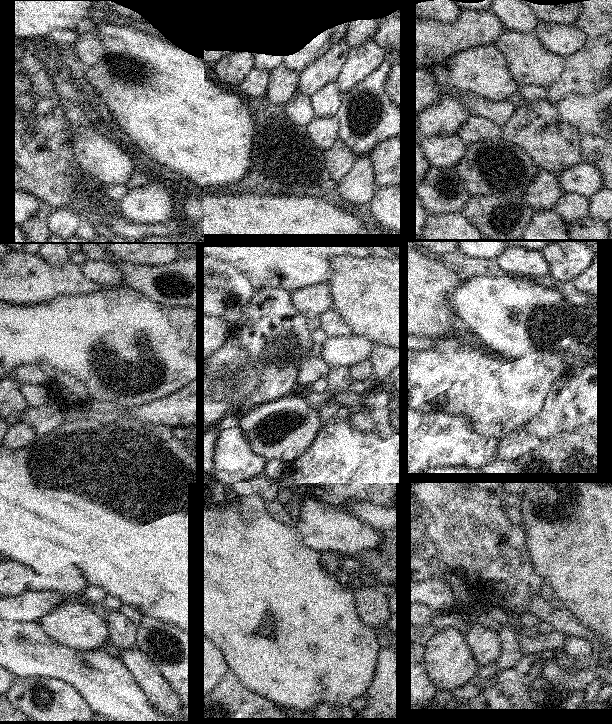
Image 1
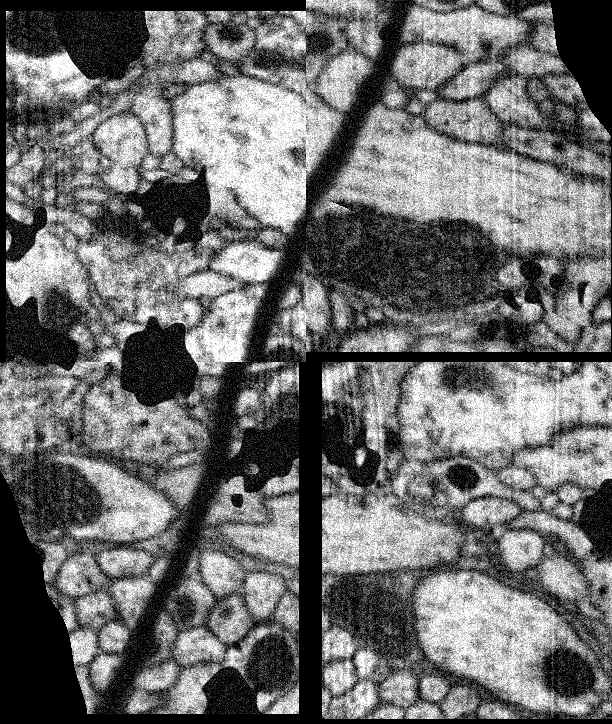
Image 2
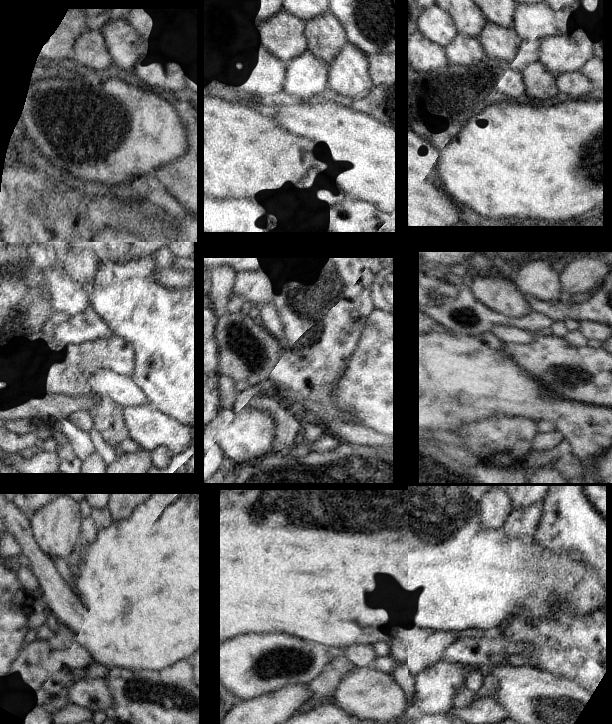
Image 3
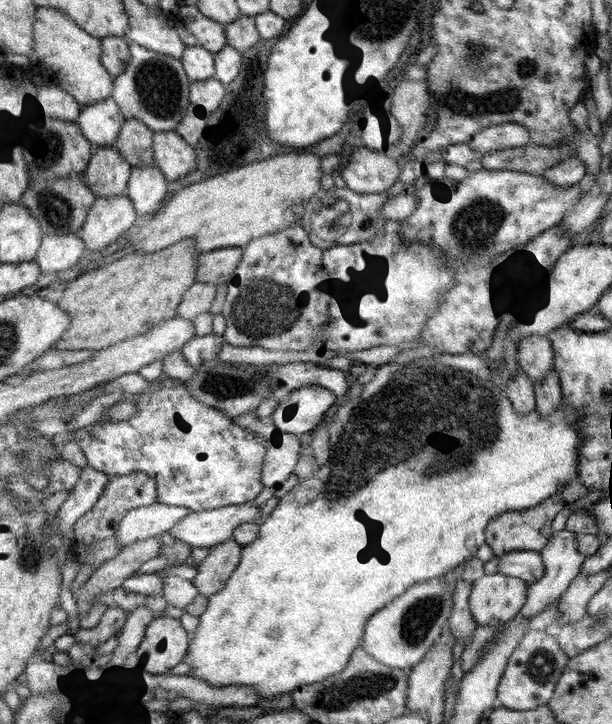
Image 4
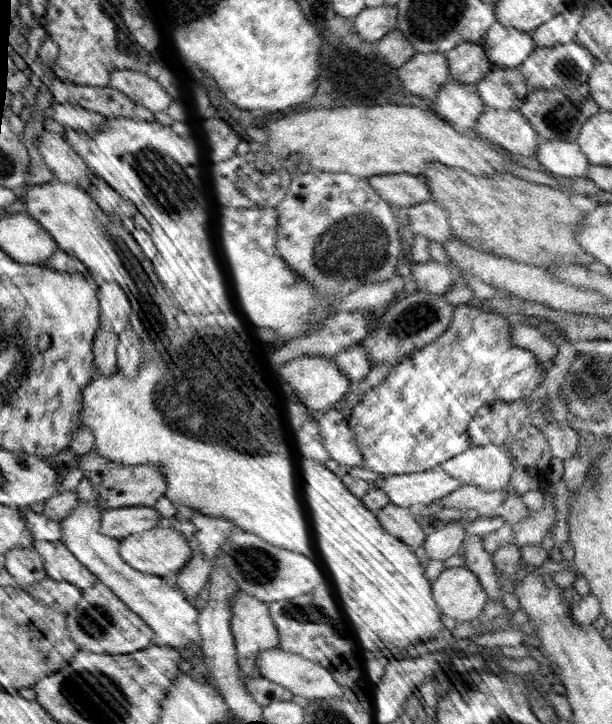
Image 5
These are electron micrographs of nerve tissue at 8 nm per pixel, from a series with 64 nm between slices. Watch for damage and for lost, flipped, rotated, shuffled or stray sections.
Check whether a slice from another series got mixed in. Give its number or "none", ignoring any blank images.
none

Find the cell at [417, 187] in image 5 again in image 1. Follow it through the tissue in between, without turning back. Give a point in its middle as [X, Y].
[313, 301]

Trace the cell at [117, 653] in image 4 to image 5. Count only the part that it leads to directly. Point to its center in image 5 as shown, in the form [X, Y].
[478, 562]

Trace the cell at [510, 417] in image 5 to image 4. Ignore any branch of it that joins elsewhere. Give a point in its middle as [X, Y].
[96, 541]

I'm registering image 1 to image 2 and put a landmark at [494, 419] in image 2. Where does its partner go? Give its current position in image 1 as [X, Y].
[116, 332]

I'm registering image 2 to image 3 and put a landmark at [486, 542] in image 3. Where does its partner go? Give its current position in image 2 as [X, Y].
[511, 236]

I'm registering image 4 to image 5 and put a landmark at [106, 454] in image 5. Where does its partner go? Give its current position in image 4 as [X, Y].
[539, 495]

